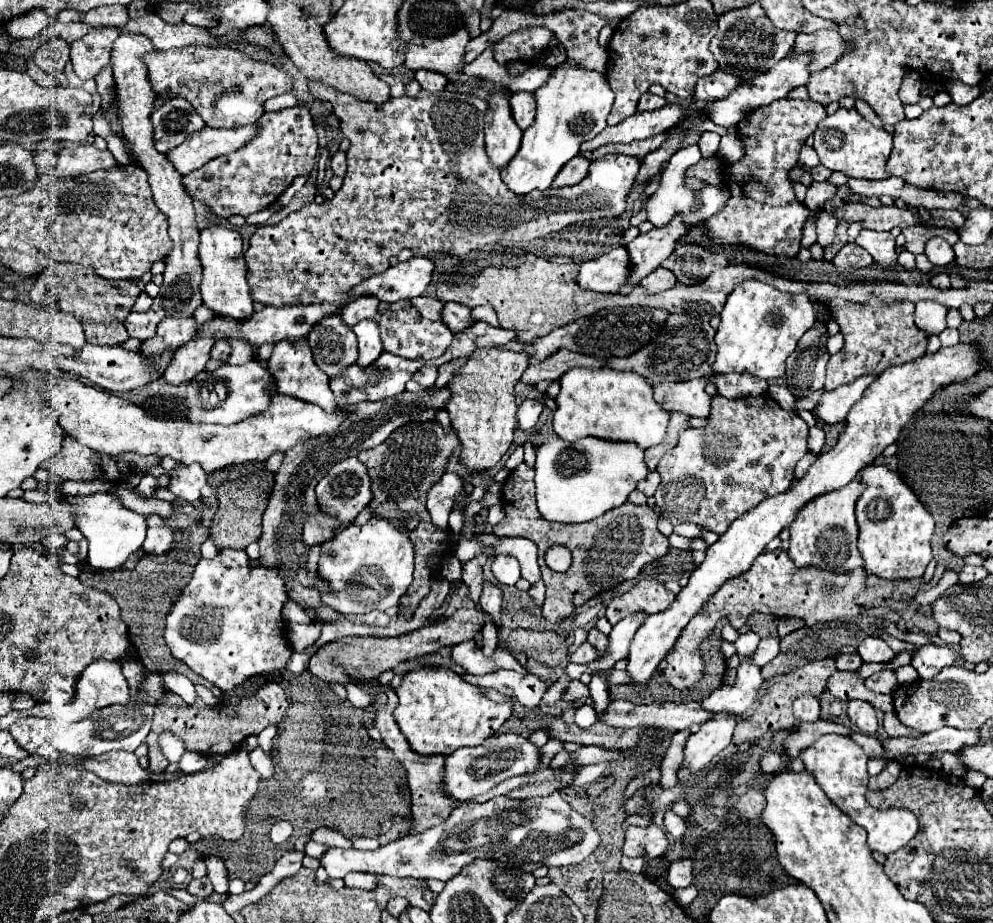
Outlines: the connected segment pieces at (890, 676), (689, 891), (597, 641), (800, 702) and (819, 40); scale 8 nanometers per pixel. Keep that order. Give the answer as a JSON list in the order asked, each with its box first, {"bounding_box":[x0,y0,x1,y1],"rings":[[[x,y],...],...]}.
[{"bounding_box":[865,670,899,694],"rings":[[[881,670],[881,672],[875,672],[873,676],[869,676],[865,680],[865,686],[871,690],[871,692],[881,692],[881,694],[893,694],[893,690],[899,686],[893,670]]]},{"bounding_box":[673,886,697,906],"rings":[[[687,886],[687,888],[677,888],[673,892],[673,898],[681,904],[681,906],[689,906],[693,902],[693,898],[697,896],[697,888],[695,886]]]},{"bounding_box":[587,626,609,654],"rings":[[[595,626],[589,630],[589,634],[587,634],[587,640],[601,652],[601,654],[605,654],[607,652],[607,648],[609,648],[609,636],[607,634],[603,634],[603,632],[599,632]]]},{"bounding_box":[793,694,821,722],"rings":[[[803,694],[793,702],[793,714],[799,722],[817,722],[821,716],[819,700],[811,694]]]},{"bounding_box":[795,30,851,72],"rings":[[[817,30],[813,34],[799,34],[795,42],[797,52],[813,52],[811,72],[819,72],[833,62],[841,60],[841,54],[851,50],[851,42],[843,40],[835,30]]]}]

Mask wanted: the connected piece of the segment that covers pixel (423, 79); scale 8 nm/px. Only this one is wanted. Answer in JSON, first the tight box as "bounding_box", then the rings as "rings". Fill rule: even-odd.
{"bounding_box":[415,70,449,92],"rings":[[[417,70],[415,72],[415,80],[423,86],[423,90],[427,92],[439,92],[443,90],[449,82],[443,74],[437,74],[435,70]]]}

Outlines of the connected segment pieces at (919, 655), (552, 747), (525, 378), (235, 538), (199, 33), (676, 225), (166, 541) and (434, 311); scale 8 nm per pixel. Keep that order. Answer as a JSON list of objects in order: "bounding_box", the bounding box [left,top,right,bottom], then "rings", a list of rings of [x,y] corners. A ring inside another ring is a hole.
[{"bounding_box":[911,644,957,680],"rings":[[[925,644],[925,646],[915,648],[915,652],[911,656],[911,666],[925,680],[925,678],[933,678],[937,674],[937,670],[941,670],[941,666],[953,664],[955,658],[957,658],[957,654],[947,646]]]},{"bounding_box":[529,738,564,774],"rings":[[[550,738],[548,742],[541,748],[542,758],[539,762],[537,770],[534,770],[529,774],[533,774],[540,769],[548,767],[554,755],[564,749],[564,744],[564,742],[561,742],[554,738]]]},{"bounding_box":[521,350,605,384],"rings":[[[557,350],[555,354],[551,354],[545,360],[539,358],[531,358],[527,370],[521,376],[521,382],[525,384],[537,384],[541,380],[559,380],[569,368],[575,366],[585,366],[585,368],[601,368],[605,360],[601,358],[593,358],[587,354],[579,354],[579,352],[571,352],[571,350]]]},{"bounding_box":[211,470,275,550],"rings":[[[267,470],[251,472],[237,480],[225,480],[217,488],[219,510],[211,524],[211,538],[217,548],[237,548],[245,550],[247,544],[257,542],[261,536],[261,516],[267,508],[267,500],[271,498],[271,490],[275,484],[275,474]]]},{"bounding_box":[115,14,221,50],"rings":[[[147,14],[147,16],[135,18],[135,20],[127,20],[127,24],[123,24],[123,26],[115,26],[115,30],[119,30],[119,34],[145,34],[147,38],[151,38],[151,40],[153,40],[153,44],[155,44],[159,50],[183,48],[183,46],[191,46],[191,44],[217,46],[217,42],[221,42],[221,40],[211,38],[211,34],[209,34],[209,30],[207,30],[207,28],[197,28],[197,26],[189,26],[189,24],[171,26],[171,24],[163,22],[157,14]]]},{"bounding_box":[619,214,689,294],"rings":[[[677,214],[667,226],[653,228],[651,232],[639,234],[633,242],[629,242],[627,250],[633,258],[633,282],[629,282],[629,286],[623,286],[619,292],[627,294],[641,278],[659,268],[661,262],[675,250],[679,238],[687,232],[689,226],[685,226],[683,216]]]},{"bounding_box":[143,528,175,554],"rings":[[[147,528],[147,538],[143,542],[143,550],[149,554],[163,554],[163,550],[173,550],[175,536],[165,528]]]},{"bounding_box":[411,296,443,320],"rings":[[[419,296],[419,298],[411,298],[411,304],[421,312],[423,318],[429,318],[429,320],[441,320],[441,318],[439,318],[439,312],[441,312],[441,306],[443,306],[441,300]]]}]

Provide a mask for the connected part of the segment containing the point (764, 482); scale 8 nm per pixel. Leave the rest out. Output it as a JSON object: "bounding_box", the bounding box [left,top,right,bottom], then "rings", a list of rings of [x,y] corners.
{"bounding_box":[655,394,809,534],"rings":[[[715,394],[711,400],[709,424],[705,428],[683,430],[679,434],[679,444],[661,458],[657,466],[661,484],[655,492],[655,508],[673,526],[693,522],[713,530],[715,534],[723,534],[735,518],[755,508],[765,498],[783,494],[791,488],[795,482],[795,466],[809,452],[807,436],[809,426],[799,418],[799,414],[783,410],[769,394],[735,400]]]}

